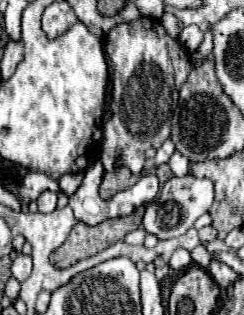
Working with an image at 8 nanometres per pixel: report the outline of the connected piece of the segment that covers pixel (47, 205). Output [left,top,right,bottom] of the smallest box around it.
[37,190,57,212]

